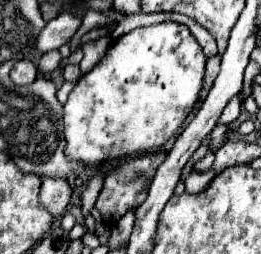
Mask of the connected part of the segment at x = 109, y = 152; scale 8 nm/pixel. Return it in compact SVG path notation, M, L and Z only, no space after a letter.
M160 22L146 28L136 28L110 44L104 58L84 74L64 104L64 134L68 140L66 156L88 164L110 164L116 158L160 148L186 120L198 102L204 82L206 56L184 24Z

